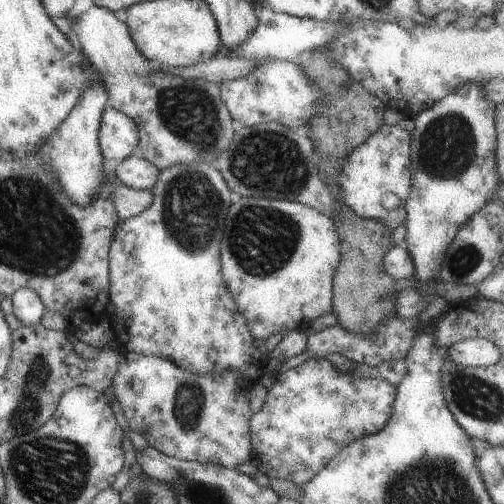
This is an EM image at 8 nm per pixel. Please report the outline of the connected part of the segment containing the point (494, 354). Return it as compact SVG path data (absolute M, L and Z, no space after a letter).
M466 339L445 348L445 356L463 367L487 367L502 360L502 353L488 339Z

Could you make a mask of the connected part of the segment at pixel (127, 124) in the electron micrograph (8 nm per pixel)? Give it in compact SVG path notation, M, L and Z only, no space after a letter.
M116 109L104 110L98 129L98 144L103 158L124 160L133 154L138 139L138 127L130 117Z

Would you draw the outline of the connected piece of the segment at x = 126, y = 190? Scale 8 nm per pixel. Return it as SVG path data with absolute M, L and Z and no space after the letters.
M120 184L115 186L111 197L121 221L139 215L153 203L153 192L151 190L135 189Z

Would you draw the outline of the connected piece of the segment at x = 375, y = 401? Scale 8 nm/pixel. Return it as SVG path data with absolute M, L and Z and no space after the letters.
M326 357L306 359L304 363L290 368L283 374L275 374L274 377L272 388L267 390L264 406L258 412L253 412L249 420L252 459L257 470L268 478L292 480L300 487L312 480L343 446L382 430L390 420L397 393L397 386L391 382L374 377L353 377L341 372L338 366Z

